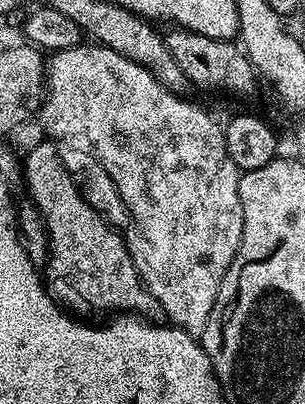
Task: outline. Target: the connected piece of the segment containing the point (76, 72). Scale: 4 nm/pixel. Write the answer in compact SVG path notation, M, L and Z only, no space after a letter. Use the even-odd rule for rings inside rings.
M78 45L64 51L56 51L45 63L45 98L41 108L43 115L43 131L48 140L59 150L61 161L67 172L74 175L83 198L91 202L96 211L102 213L107 222L123 237L123 243L129 249L133 265L138 269L143 284L157 297L163 315L174 326L192 333L202 332L203 326L209 321L209 313L217 301L217 293L221 289L221 281L225 281L225 273L233 261L243 236L243 210L239 196L239 167L230 159L226 151L224 128L211 115L206 115L199 107L186 103L176 92L172 92L160 84L144 65L137 64L119 52L102 45Z

